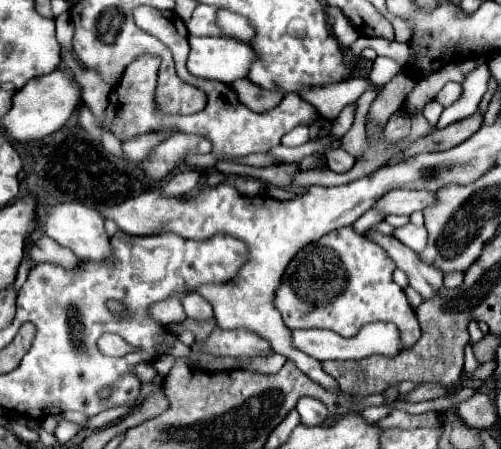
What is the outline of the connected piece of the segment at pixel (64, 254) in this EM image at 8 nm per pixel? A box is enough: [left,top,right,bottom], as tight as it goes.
[28,237,80,267]

